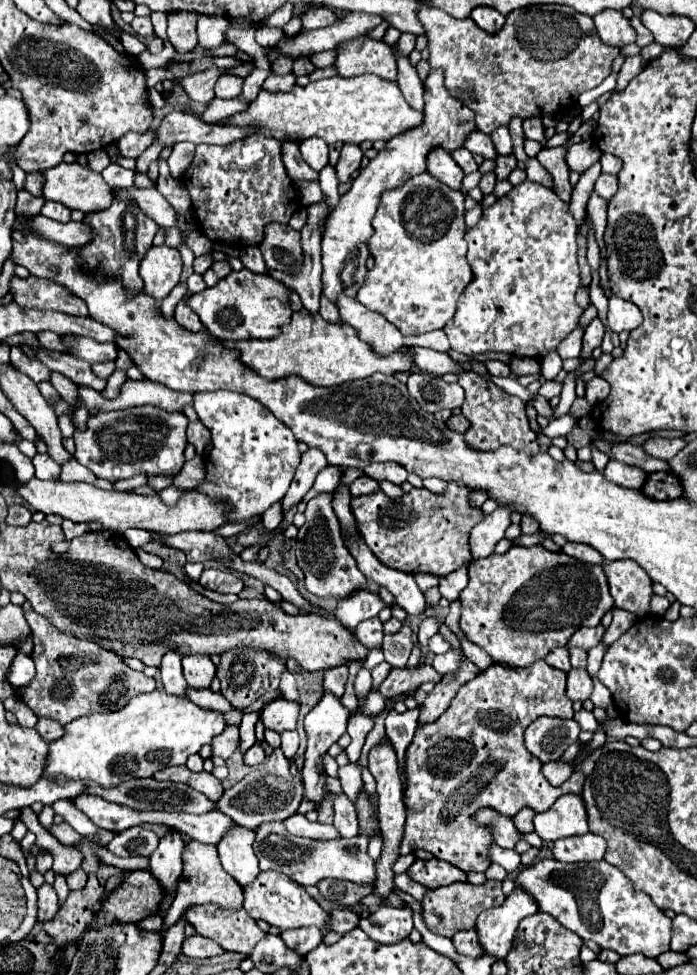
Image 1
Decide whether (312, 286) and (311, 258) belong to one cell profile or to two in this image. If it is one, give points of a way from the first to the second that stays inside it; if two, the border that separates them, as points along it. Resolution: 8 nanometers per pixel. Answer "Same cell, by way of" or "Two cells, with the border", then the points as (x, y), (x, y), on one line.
Same cell, by way of (314, 271)

